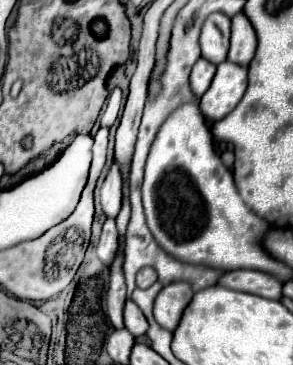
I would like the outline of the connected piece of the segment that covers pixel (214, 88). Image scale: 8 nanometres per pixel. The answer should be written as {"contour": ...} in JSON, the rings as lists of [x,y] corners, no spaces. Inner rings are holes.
{"contour":[[[224,61],[218,65],[210,89],[200,99],[200,109],[208,121],[224,119],[242,99],[248,85],[248,69]]]}

